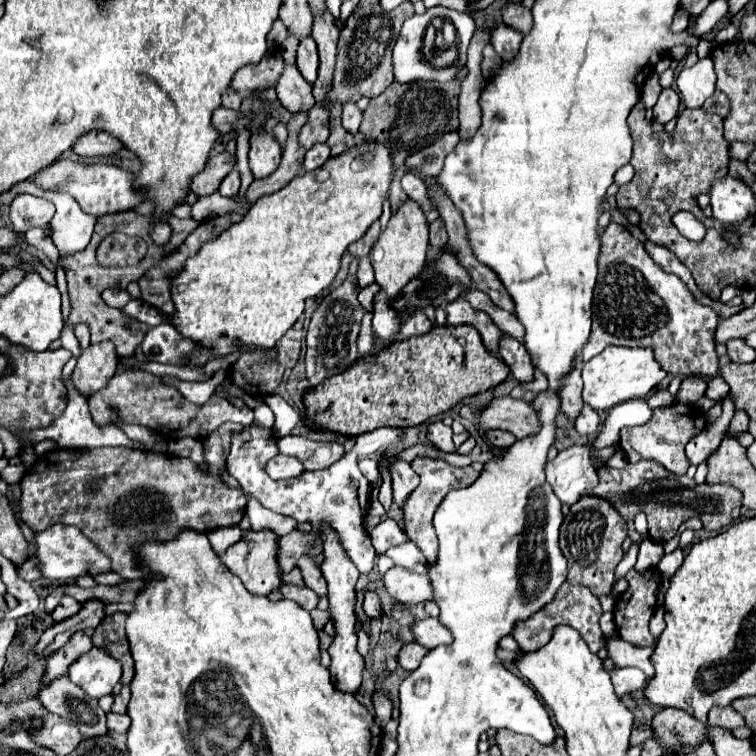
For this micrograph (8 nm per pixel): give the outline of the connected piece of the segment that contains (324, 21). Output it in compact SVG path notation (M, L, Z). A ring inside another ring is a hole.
M325 10L321 16L315 16L313 20L313 40L317 42L319 50L319 74L313 84L313 96L317 102L321 102L331 86L333 80L333 68L335 68L335 54L337 54L337 38L339 38L339 26L329 10Z

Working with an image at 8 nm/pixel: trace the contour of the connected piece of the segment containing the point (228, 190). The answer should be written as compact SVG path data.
M233 170L233 172L229 172L229 174L225 176L225 180L221 182L219 194L233 198L233 196L237 196L237 192L239 192L239 172Z

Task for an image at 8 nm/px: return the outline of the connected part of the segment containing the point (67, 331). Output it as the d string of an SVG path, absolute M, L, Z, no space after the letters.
M65 326L65 328L63 328L63 332L61 332L61 344L63 344L63 348L65 348L65 350L69 350L75 358L79 358L79 354L83 352L83 348L81 348L79 340L75 338L75 334L73 334L73 330L71 330L69 326Z

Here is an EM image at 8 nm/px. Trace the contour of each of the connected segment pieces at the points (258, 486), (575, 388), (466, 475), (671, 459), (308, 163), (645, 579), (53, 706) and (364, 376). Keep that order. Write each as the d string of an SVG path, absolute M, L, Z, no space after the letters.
M249 426L233 440L231 454L227 456L229 474L241 484L241 488L247 494L255 496L267 510L283 516L291 516L297 522L307 522L307 520L311 522L312 531L317 537L315 548L311 552L313 560L321 562L323 558L320 527L321 522L329 522L337 530L343 548L347 550L349 558L359 568L359 572L369 572L375 566L375 548L371 544L367 530L363 528L363 518L369 506L369 480L357 468L357 454L345 452L329 468L303 472L303 476L289 478L289 480L273 480L271 476L267 476L265 464L273 456L277 456L273 430Z
M581 358L575 360L575 368L573 372L567 376L565 380L565 386L561 388L561 404L563 404L563 414L575 422L581 408L583 408L583 398L581 398L581 388L583 388L583 382L581 382Z
M419 456L411 462L411 468L419 474L421 482L419 486L413 490L413 494L409 494L409 500L405 500L403 504L403 522L405 522L405 534L409 536L411 542L417 544L417 548L425 554L425 558L429 560L429 564L433 564L433 560L437 558L437 534L433 528L433 514L437 510L437 506L441 504L441 500L447 496L449 490L455 488L467 488L471 486L477 478L479 472L475 472L471 466L467 468L457 468L447 464L441 458L427 458L427 456Z
M673 404L673 406L661 406L653 410L653 416L649 422L645 422L643 426L635 426L635 428L623 428L621 434L621 448L627 454L629 462L639 462L639 460L655 460L659 464L663 464L669 472L681 476L687 472L687 458L685 458L685 446L691 438L695 438L699 434L699 430L703 428L703 418L695 416L695 408L693 406L683 406L683 404Z
M323 142L323 144L315 144L313 148L307 150L305 154L305 170L315 170L319 166L323 166L329 158L329 146Z
M635 568L625 574L629 588L615 602L615 628L617 634L635 646L655 644L649 632L649 618L657 606L657 590L661 584L661 574L657 570L637 572Z
M67 674L43 684L37 698L49 712L61 716L63 720L73 720L83 738L107 734L105 712L99 708L97 700L87 696L79 686L71 684Z
M435 326L423 336L391 344L375 356L363 356L343 374L337 374L303 396L309 424L345 436L359 436L383 426L417 426L447 412L463 398L495 388L509 376L509 368L489 352L477 328Z

